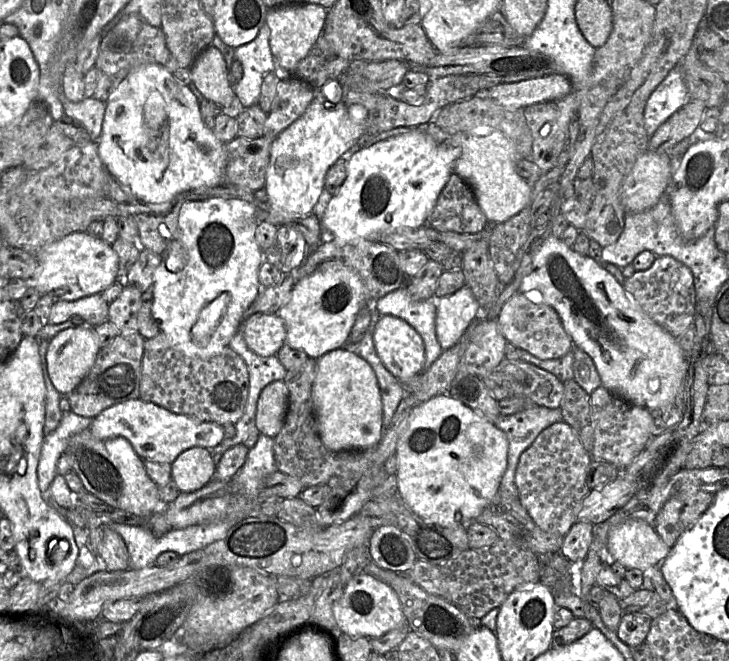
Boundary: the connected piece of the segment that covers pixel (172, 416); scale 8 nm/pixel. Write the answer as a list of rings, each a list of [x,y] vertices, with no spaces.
[[[141,398],[112,405],[92,419],[88,429],[99,440],[126,438],[143,460],[172,464],[185,450],[192,447],[213,449],[224,439],[224,427],[215,422],[171,412]]]

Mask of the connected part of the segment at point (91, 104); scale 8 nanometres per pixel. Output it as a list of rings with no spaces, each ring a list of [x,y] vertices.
[[[60,90],[65,116],[80,124],[93,140],[99,140],[102,134],[107,102],[94,97],[85,97],[80,102],[71,102]]]

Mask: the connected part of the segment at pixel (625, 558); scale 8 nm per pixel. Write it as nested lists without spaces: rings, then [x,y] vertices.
[[[629,519],[610,530],[605,551],[613,562],[627,569],[645,572],[659,565],[669,555],[671,548],[662,541],[652,525],[642,519]]]

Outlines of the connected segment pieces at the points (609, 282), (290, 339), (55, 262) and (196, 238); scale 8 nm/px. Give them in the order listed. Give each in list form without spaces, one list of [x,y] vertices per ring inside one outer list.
[[[551,234],[531,252],[530,269],[522,278],[518,291],[526,292],[532,302],[548,305],[557,312],[574,347],[582,349],[593,359],[602,386],[610,392],[651,411],[683,398],[682,383],[688,370],[688,361],[678,340],[655,323],[623,285],[595,259],[578,254],[561,238]]]
[[[340,261],[322,263],[312,274],[295,282],[289,301],[277,312],[286,324],[286,343],[314,359],[319,359],[336,349],[344,348],[348,344],[357,314],[367,300],[365,285],[356,272]]]
[[[86,231],[74,232],[49,244],[35,257],[38,265],[33,277],[26,280],[27,285],[35,287],[41,296],[49,295],[56,301],[101,294],[120,278],[119,260],[113,246]]]
[[[208,198],[204,200],[189,200],[183,204],[177,223],[177,229],[173,234],[173,241],[161,254],[162,260],[153,275],[153,303],[151,313],[157,321],[160,332],[169,340],[172,347],[186,356],[199,359],[207,359],[221,353],[230,344],[233,336],[239,331],[247,310],[260,294],[259,269],[263,262],[263,251],[256,240],[256,229],[261,222],[257,217],[254,204],[244,199]]]

